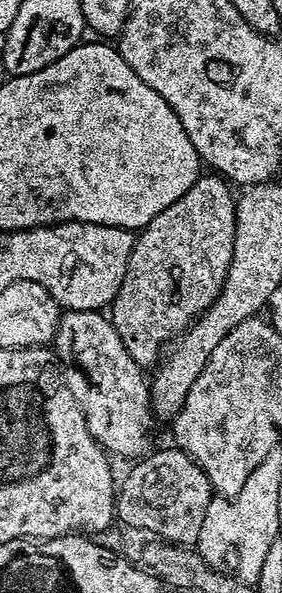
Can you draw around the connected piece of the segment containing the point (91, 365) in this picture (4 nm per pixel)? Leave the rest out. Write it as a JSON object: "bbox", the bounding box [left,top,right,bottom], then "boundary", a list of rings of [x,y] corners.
{"bbox":[55,310,155,458],"boundary":[[[79,310],[71,312],[62,311],[61,320],[57,323],[57,335],[55,337],[55,352],[58,357],[70,356],[79,367],[85,371],[85,376],[89,379],[89,384],[93,387],[93,397],[89,401],[84,401],[85,421],[87,430],[97,439],[98,444],[105,449],[106,453],[117,456],[133,456],[140,458],[150,451],[149,427],[155,423],[155,417],[149,403],[149,388],[147,376],[145,376],[140,365],[127,354],[127,348],[119,338],[115,330],[112,319],[101,312],[88,312]]]}

